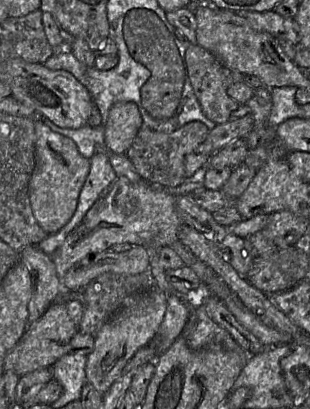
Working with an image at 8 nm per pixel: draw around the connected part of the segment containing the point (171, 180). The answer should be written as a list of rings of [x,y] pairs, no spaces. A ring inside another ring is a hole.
[[[190,122],[172,133],[155,131],[142,125],[126,156],[142,179],[152,185],[164,188],[177,187],[187,181],[185,158],[207,138],[208,128],[201,122]]]

